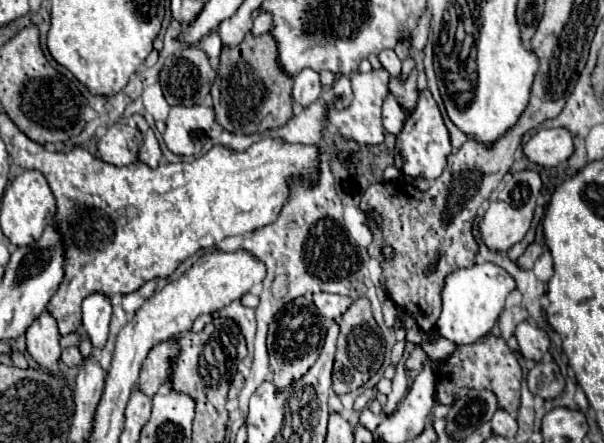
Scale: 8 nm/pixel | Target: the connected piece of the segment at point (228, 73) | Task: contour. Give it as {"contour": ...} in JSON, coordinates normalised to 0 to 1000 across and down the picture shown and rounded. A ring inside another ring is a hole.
{"contour":[[[414,72],[404,81],[404,90],[391,108],[368,108],[364,122],[364,149],[361,149],[361,172],[351,190],[351,226],[354,226],[354,248],[358,248],[358,275],[371,284],[374,293],[387,302],[421,302],[427,284],[440,284],[440,293],[457,293],[464,289],[480,262],[483,262],[483,172],[477,172],[464,153],[460,135],[460,108],[457,90],[450,90],[450,77],[440,72],[434,81],[417,81]]]}

